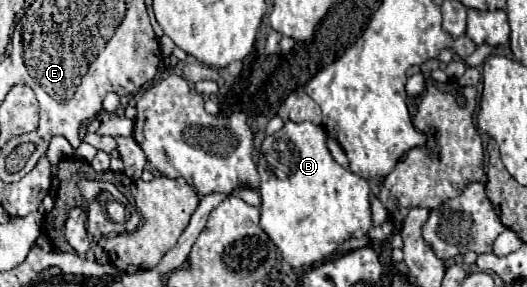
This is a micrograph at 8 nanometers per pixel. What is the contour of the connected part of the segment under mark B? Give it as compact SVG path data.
M285 121L285 125L277 133L269 135L263 141L261 155L265 163L257 165L257 171L261 175L259 227L269 235L269 239L275 243L275 247L291 267L311 267L315 263L321 263L325 257L333 255L343 241L367 235L372 227L369 183L363 177L337 165L331 151L327 149L327 133L323 127L317 127L313 123Z

